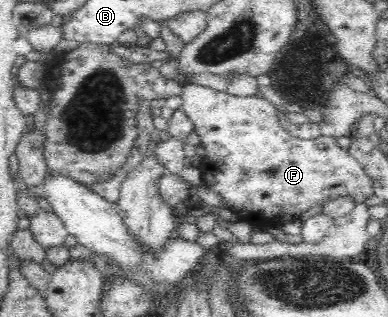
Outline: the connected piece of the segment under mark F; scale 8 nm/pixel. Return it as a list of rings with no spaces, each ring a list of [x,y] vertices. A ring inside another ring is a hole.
[[[196,84],[184,86],[180,95],[183,100],[181,108],[194,123],[196,134],[204,146],[205,156],[198,162],[203,184],[222,198],[228,214],[241,218],[251,227],[264,230],[266,226],[276,228],[294,222],[302,212],[340,196],[355,204],[366,202],[372,196],[372,179],[349,149],[339,146],[336,137],[321,134],[314,139],[302,139],[286,132],[288,129],[280,122],[280,111],[274,107],[270,97],[226,94]]]

